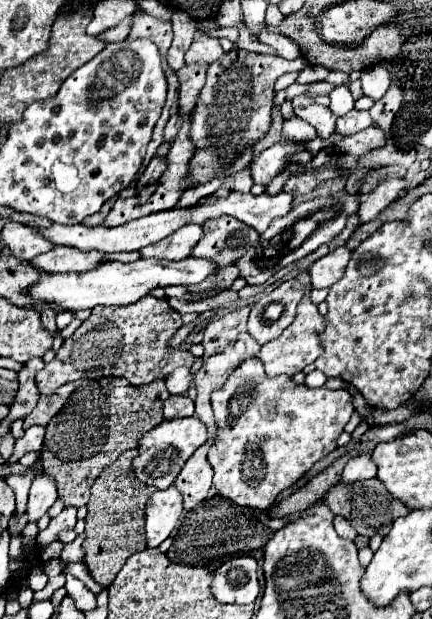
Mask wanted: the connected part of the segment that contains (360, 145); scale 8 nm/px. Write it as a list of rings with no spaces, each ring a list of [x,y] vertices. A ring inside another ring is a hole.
[[[367,127],[355,135],[349,135],[339,141],[339,149],[349,155],[363,155],[375,147],[383,145],[383,131],[379,127]]]

